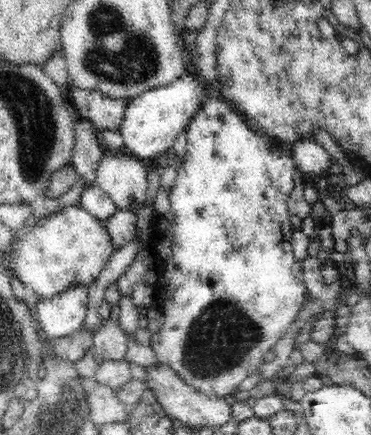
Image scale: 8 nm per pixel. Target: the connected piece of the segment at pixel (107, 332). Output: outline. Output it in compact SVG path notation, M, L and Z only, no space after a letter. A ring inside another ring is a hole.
M111 319L103 321L98 329L95 329L93 337L93 355L100 355L104 360L122 361L127 356L125 332Z

